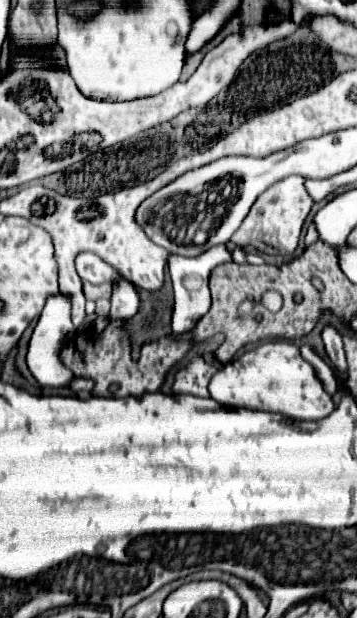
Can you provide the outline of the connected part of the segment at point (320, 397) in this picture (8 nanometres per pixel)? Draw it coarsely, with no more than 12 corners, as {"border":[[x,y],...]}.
{"border":[[291,342],[225,364],[209,384],[229,408],[293,420],[335,410]]}

